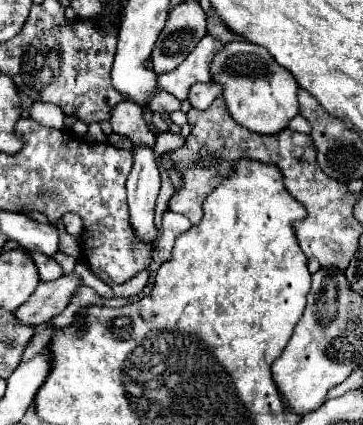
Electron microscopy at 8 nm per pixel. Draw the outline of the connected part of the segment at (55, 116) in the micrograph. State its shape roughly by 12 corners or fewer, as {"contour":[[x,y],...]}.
{"contour":[[32,102],[30,118],[42,126],[68,132],[60,106]]}

